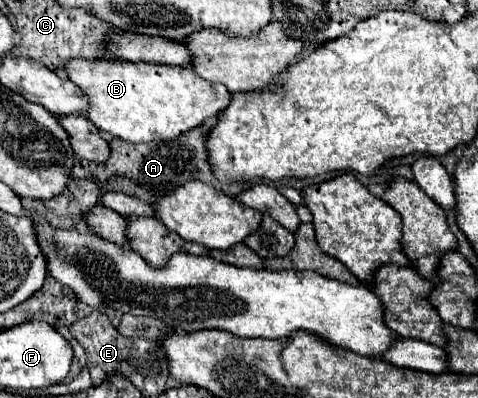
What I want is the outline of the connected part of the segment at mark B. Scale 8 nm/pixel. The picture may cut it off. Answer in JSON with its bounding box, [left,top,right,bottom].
[66,60,232,144]

